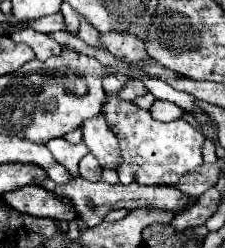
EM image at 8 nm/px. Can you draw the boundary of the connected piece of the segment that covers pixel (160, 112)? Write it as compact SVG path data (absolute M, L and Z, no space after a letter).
M155 101L151 107L151 113L159 121L171 121L171 119L179 119L183 115L183 109L169 101Z

